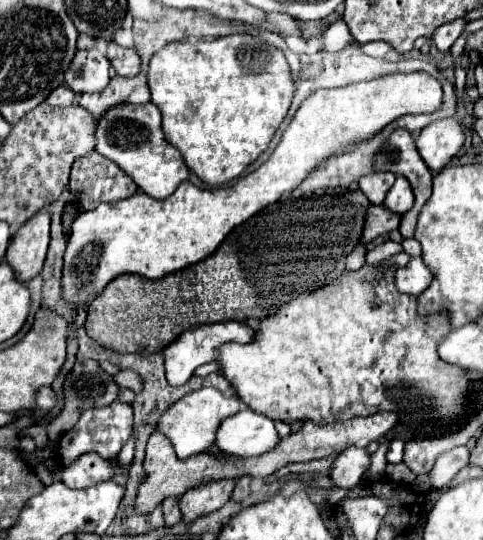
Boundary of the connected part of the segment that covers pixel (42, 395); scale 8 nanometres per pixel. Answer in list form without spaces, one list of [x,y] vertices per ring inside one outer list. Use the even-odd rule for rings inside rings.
[[[44,386],[36,392],[36,408],[42,410],[42,412],[48,412],[52,406],[56,404],[56,396],[52,392],[50,386]]]

